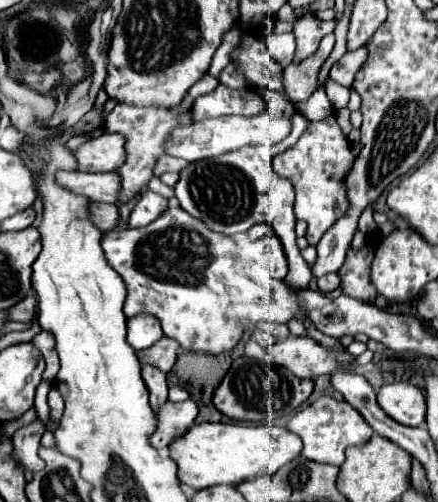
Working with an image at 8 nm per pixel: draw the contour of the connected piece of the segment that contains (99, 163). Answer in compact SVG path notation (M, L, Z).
M105 133L101 137L93 137L75 151L79 161L79 171L103 173L119 169L127 159L125 143L127 143L125 135Z

